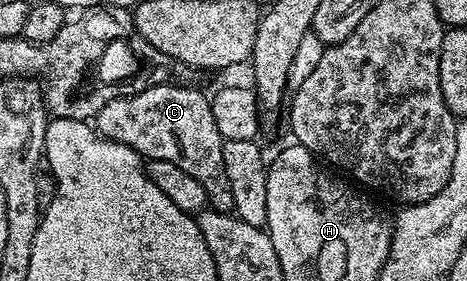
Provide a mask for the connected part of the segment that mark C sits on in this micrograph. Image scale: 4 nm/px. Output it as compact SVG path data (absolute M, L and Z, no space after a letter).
M149 85L138 93L126 92L119 99L111 99L111 103L107 103L107 107L103 107L103 111L97 113L95 128L101 136L131 147L143 159L169 160L177 164L203 185L208 204L214 210L221 213L232 210L231 183L227 183L227 167L223 167L223 138L219 135L219 127L215 127L213 102L208 96L204 97L199 90L192 89L189 85Z

